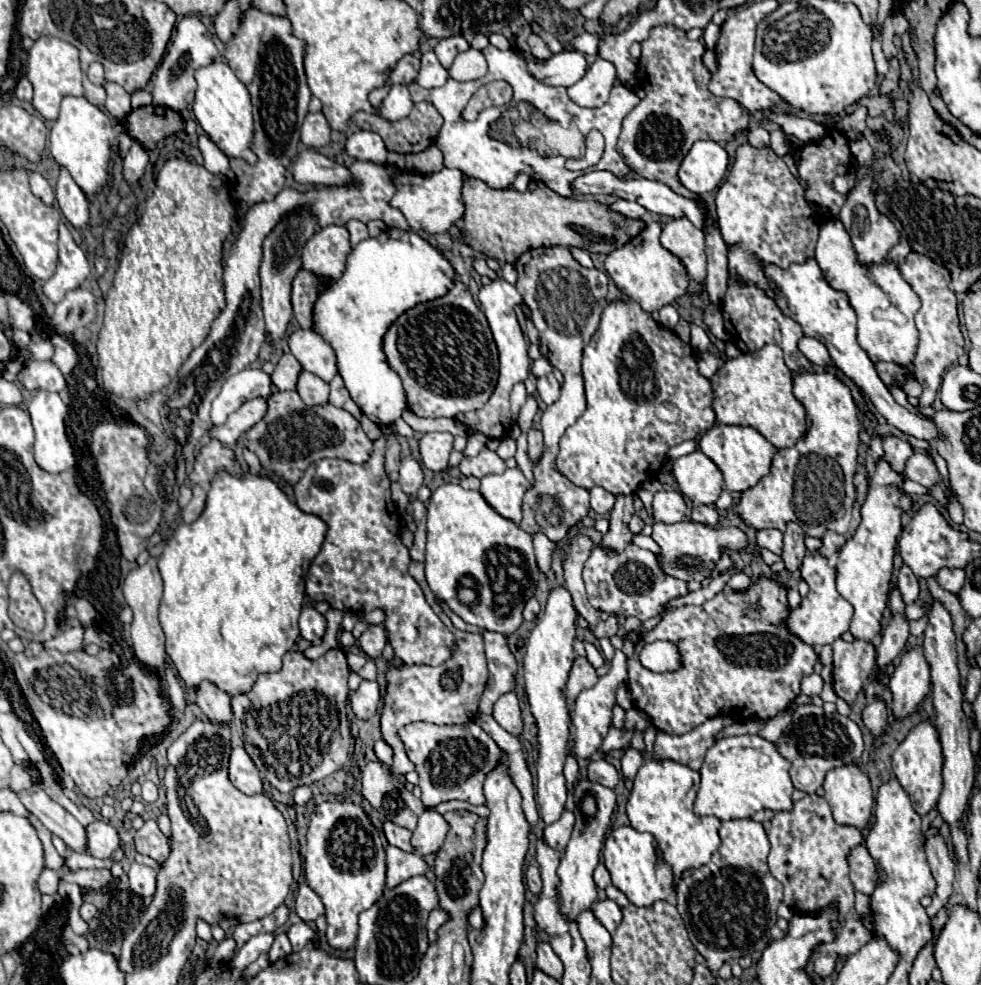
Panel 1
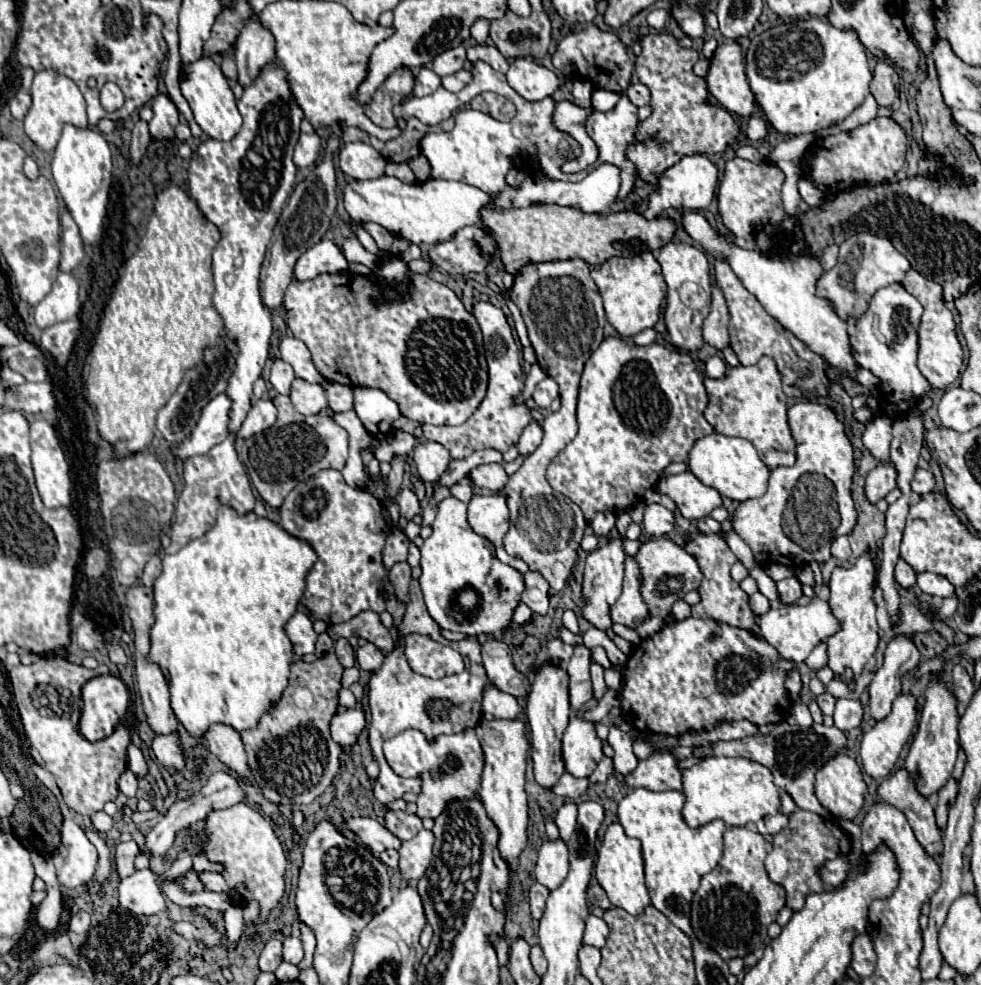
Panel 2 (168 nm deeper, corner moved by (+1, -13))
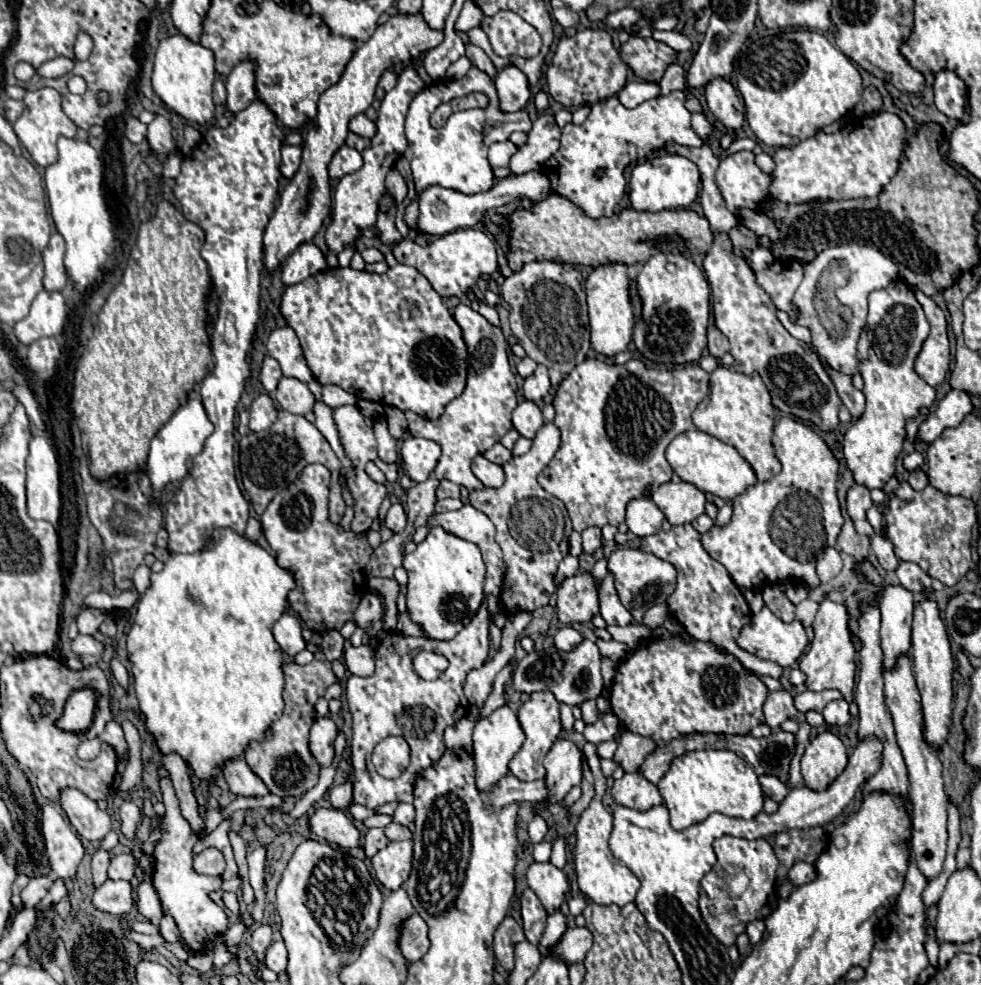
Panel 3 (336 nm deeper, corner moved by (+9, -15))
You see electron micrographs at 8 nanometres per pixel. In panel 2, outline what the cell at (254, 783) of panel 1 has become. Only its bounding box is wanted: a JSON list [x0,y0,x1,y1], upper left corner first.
[135,772,245,870]

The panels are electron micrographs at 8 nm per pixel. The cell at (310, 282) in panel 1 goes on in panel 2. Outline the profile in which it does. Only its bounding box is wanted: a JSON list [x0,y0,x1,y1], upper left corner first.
[285,272,487,424]

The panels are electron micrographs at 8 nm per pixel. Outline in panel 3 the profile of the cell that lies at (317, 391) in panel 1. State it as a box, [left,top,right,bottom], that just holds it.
[277,378,315,416]

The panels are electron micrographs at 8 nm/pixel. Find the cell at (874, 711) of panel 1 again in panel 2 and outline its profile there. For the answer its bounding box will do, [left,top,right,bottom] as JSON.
[869,636,919,720]

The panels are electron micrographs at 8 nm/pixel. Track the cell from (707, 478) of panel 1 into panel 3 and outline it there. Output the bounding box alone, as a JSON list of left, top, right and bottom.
[651,480,707,526]

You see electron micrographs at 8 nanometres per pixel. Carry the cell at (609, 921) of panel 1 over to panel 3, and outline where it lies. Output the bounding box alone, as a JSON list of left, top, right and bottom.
[559,926,593,964]

